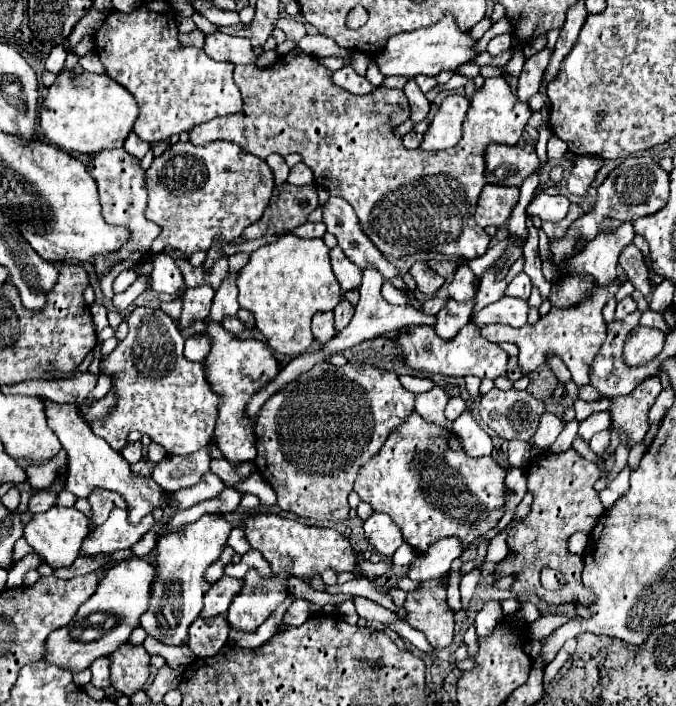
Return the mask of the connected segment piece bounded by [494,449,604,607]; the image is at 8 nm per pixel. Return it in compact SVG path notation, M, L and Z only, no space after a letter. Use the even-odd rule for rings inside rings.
M568 449L564 453L550 453L546 459L538 459L528 469L528 491L534 495L532 511L530 515L520 521L516 527L510 529L508 535L508 547L510 555L498 563L494 569L494 577L506 577L514 575L516 583L512 585L512 593L518 599L518 593L534 591L544 601L552 603L554 607L566 605L566 603L580 603L582 607L588 607L592 603L592 593L584 589L582 585L582 569L584 561L582 555L572 555L568 551L568 539L576 531L590 533L596 521L604 515L604 507L600 503L598 491L594 489L594 483L600 479L600 469L596 463L586 461L584 457L578 457L574 449ZM544 567L552 567L564 573L568 577L568 587L560 591L546 591L540 585L540 571Z

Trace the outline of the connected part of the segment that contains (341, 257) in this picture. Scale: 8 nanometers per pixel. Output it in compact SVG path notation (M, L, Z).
M340 247L330 249L330 263L332 263L332 271L334 271L342 291L360 287L360 269L352 261L348 261L348 257L342 253Z

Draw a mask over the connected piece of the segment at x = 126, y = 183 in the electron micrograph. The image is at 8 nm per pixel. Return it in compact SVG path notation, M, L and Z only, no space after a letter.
M110 149L110 151L102 151L98 153L90 165L88 165L90 175L96 179L98 185L98 193L100 193L100 203L102 203L102 217L106 223L112 225L124 225L132 231L132 237L126 241L124 249L120 249L118 253L112 253L108 257L98 257L96 259L96 277L102 279L104 275L108 275L112 271L114 263L126 261L134 251L140 251L140 255L146 255L150 251L150 243L154 241L156 235L160 235L160 225L148 221L144 217L144 209L146 209L146 183L144 183L144 169L140 167L140 161L132 155L128 155L124 149Z

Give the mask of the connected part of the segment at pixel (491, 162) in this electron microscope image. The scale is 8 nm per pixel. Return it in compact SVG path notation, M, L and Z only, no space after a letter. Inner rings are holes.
M490 145L484 151L486 183L490 185L520 185L536 167L538 157L532 145Z

